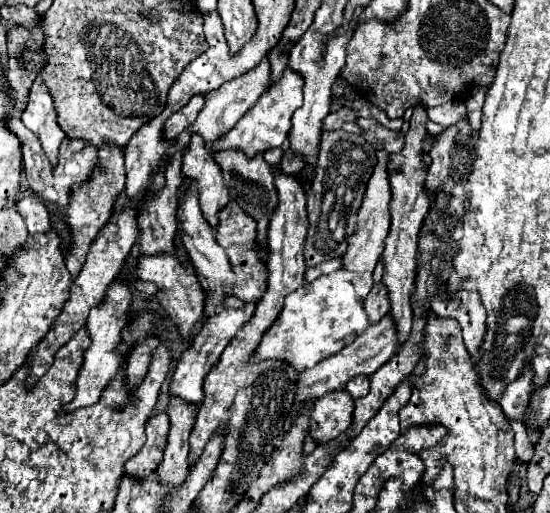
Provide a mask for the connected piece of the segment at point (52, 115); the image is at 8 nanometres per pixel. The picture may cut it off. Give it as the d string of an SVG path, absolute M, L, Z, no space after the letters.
M41 77L35 79L35 83L29 91L29 101L23 111L21 121L25 123L27 129L31 129L39 137L43 151L49 157L49 163L53 163L53 167L55 167L57 155L59 155L59 145L67 135L61 131L61 127L57 123L57 111L55 111L53 99L49 95L49 89L41 81Z

